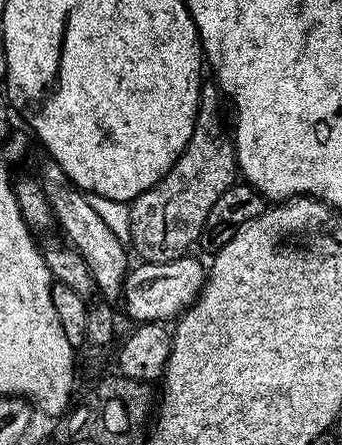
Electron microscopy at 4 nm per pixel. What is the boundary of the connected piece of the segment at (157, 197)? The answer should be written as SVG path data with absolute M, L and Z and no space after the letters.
M215 86L204 87L203 91L199 93L199 113L197 114L197 118L195 119L195 125L193 126L193 134L191 135L191 137L189 138L189 142L185 146L185 150L181 153L181 155L179 155L175 165L172 166L170 168L170 170L168 170L166 172L166 174L164 176L162 176L161 179L158 180L158 182L156 184L154 184L154 186L152 188L150 188L149 190L145 190L140 196L137 197L137 199L130 201L129 207L131 210L131 239L129 241L129 244L130 244L130 247L133 249L133 252L134 252L133 247L135 247L135 252L137 255L139 255L138 259L142 262L145 262L145 263L167 263L167 262L173 262L174 259L180 259L183 256L188 255L188 253L190 253L192 251L191 243L193 243L194 240L196 243L196 241L198 241L200 239L200 237L202 237L203 228L207 224L207 219L209 218L209 210L213 210L213 202L217 202L217 198L221 198L221 194L225 194L225 190L229 190L229 186L233 183L236 183L237 165L235 162L235 142L234 142L234 139L232 139L232 137L229 135L228 125L227 125L227 128L225 125L223 125L223 116L221 113L219 113L219 100L221 101L221 93L220 93L218 87L215 87Z

